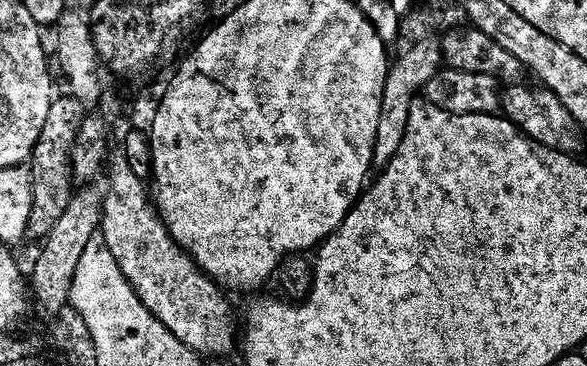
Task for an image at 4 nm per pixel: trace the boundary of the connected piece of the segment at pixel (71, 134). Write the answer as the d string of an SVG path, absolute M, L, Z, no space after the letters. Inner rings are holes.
M67 94L57 95L46 110L46 122L42 122L42 131L38 133L38 142L34 142L30 157L30 179L32 181L32 201L26 213L26 232L37 238L47 236L49 230L62 218L66 202L70 202L74 191L74 181L70 170L70 150L76 141L80 122L84 116L83 105Z

